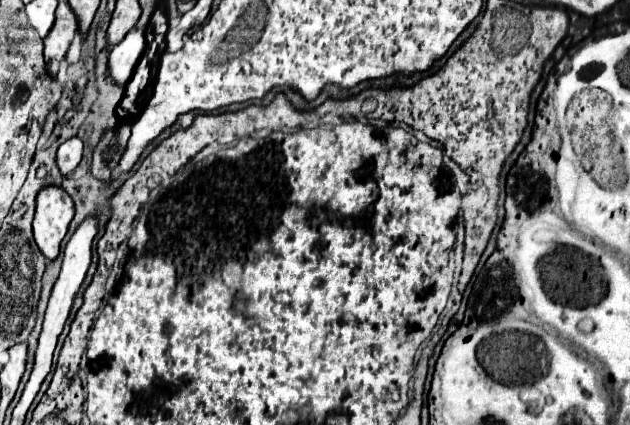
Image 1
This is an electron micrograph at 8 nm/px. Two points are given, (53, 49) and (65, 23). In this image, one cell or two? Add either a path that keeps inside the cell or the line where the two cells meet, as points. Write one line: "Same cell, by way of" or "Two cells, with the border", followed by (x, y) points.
Same cell, by way of (55, 34)

